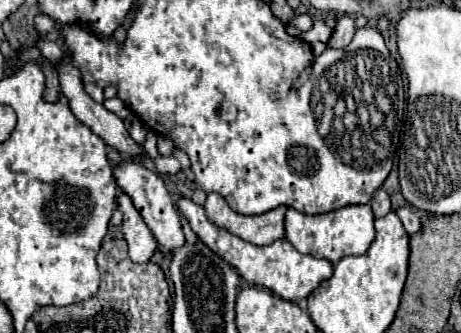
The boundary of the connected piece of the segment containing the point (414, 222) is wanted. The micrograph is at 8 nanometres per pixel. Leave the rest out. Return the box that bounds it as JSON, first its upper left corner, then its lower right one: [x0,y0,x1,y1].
[396,206,422,234]

